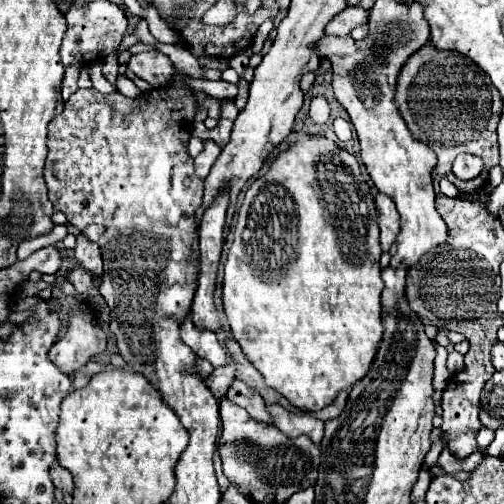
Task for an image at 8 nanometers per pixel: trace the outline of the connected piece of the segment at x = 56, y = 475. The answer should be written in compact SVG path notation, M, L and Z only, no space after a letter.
M57 461L53 463L53 469L51 469L51 479L55 483L57 489L61 489L63 493L73 493L73 481L71 481L71 473L65 471Z

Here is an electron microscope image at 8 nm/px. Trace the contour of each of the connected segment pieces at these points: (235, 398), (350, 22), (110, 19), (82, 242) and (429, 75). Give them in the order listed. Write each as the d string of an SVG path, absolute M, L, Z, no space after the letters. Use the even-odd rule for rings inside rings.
M235 379L235 381L231 383L229 391L227 391L227 399L229 399L231 403L247 409L247 413L249 413L255 421L271 423L271 417L269 417L265 405L263 405L263 403L265 403L263 397L261 397L253 387L249 387L247 383Z
M347 7L337 17L333 17L333 21L325 27L325 35L349 35L351 29L367 23L367 19L369 19L369 11L365 11L361 7L357 7L357 9Z
M93 1L83 7L69 9L67 17L67 31L61 43L61 61L63 65L85 65L105 59L111 51L121 45L121 39L127 31L127 17L121 7L111 1Z
M77 235L77 247L75 247L75 259L79 265L89 269L95 277L103 275L103 263L101 263L101 251L99 245L89 241L85 235Z
M431 43L425 45L413 53L401 69L395 103L413 137L427 143L437 153L439 163L433 171L433 179L447 177L461 193L475 193L487 183L491 167L499 165L497 121L503 101L487 73L483 73L475 61L457 51L441 51ZM459 153L473 153L485 161L485 169L477 179L461 181L451 173L451 163Z

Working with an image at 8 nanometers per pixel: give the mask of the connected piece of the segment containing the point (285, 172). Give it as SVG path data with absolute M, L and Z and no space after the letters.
M301 137L295 145L291 145L285 153L273 161L265 177L255 179L255 183L247 189L243 205L239 209L235 239L227 253L225 261L225 281L223 281L223 311L227 315L231 335L241 345L243 355L251 361L251 365L265 377L265 383L279 391L293 407L311 413L321 411L331 405L341 389L351 389L361 377L369 371L373 357L379 349L379 341L383 337L383 319L381 319L381 243L379 243L379 225L377 225L377 209L373 203L371 187L363 175L363 169L355 155L339 149L327 137Z

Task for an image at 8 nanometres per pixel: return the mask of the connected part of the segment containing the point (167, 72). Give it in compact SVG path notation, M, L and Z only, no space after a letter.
M147 51L147 53L137 53L131 57L127 67L141 79L145 79L151 87L163 87L167 81L173 77L175 69L173 63L169 61L167 55L161 51Z

